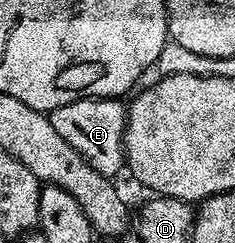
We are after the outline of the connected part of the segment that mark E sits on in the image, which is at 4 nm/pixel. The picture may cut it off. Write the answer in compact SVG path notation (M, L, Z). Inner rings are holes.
M85 97L72 103L64 103L64 107L56 107L48 114L52 127L56 127L56 132L70 146L76 147L76 151L80 151L80 155L84 155L84 159L88 159L88 163L96 167L96 171L111 179L117 178L116 175L121 169L123 172L126 160L128 109L125 104L121 105L122 103L113 97Z

